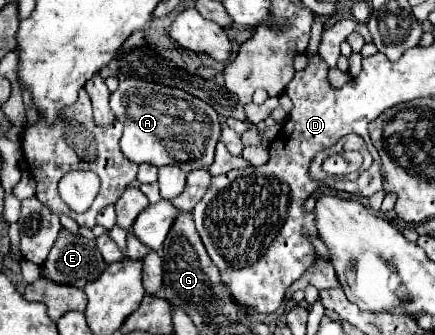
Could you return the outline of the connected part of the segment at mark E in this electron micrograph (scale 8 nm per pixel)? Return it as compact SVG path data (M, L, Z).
M62 229L48 259L42 263L42 277L84 289L86 283L104 273L104 267L108 265L94 241Z

